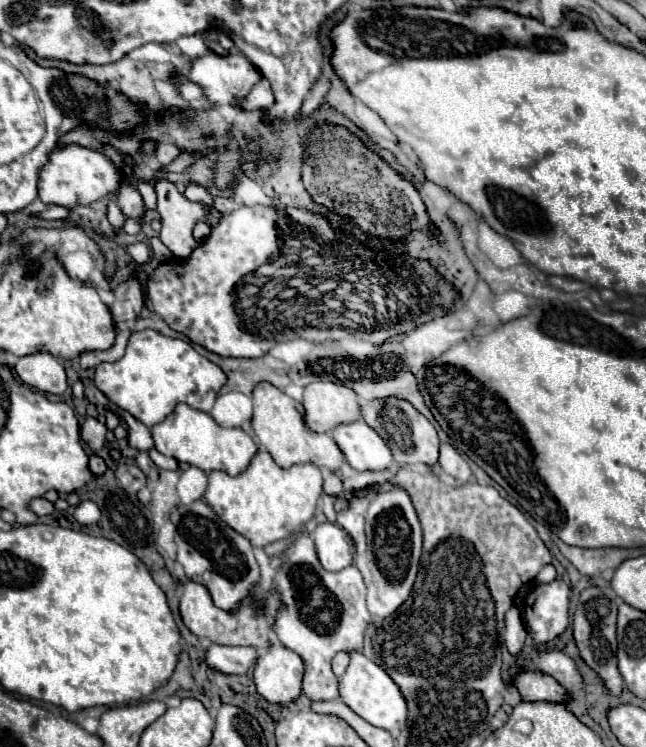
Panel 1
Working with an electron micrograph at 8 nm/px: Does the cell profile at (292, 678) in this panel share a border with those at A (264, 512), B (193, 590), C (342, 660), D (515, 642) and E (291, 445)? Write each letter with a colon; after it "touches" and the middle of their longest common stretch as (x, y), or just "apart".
A: apart
B: touches (267, 648)
C: apart
D: apart
E: apart

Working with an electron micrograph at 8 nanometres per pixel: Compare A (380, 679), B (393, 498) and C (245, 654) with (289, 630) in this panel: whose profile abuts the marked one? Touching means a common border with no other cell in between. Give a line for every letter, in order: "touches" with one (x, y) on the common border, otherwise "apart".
A: touches (338, 688)
B: touches (365, 591)
C: apart

